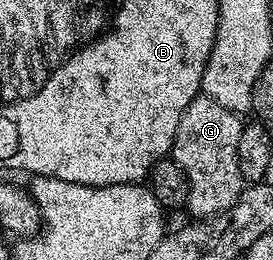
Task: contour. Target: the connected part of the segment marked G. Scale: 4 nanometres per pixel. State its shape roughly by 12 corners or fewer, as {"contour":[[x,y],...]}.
{"contour":[[195,96],[169,153],[186,211],[219,218],[239,201],[244,121]]}

